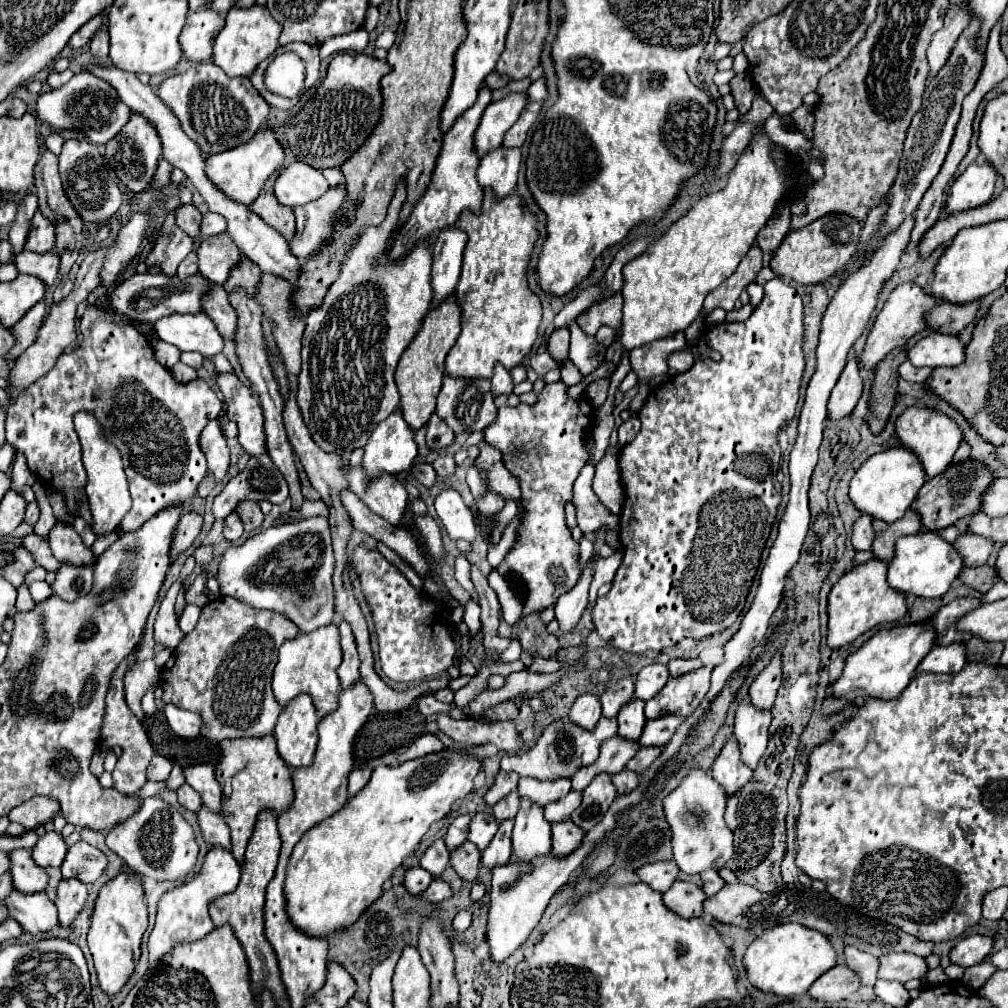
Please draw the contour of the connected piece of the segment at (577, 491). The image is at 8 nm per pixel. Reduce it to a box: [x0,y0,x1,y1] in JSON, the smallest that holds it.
[572,462,619,532]

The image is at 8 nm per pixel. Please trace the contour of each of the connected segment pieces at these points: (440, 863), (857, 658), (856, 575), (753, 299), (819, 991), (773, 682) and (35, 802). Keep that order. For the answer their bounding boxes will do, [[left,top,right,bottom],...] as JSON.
[[420,838,450,876],[828,622,934,702],[828,558,906,650],[746,282,764,308],[808,966,860,1002],[750,650,782,708],[8,796,60,830]]

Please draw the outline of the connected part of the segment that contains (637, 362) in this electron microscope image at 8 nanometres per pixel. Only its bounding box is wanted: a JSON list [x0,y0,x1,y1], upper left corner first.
[630,332,686,382]

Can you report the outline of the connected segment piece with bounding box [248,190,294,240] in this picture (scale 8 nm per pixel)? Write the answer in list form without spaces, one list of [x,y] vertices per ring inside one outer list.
[[[262,190],[260,196],[248,206],[252,212],[256,212],[268,226],[276,228],[286,240],[292,240],[294,232],[294,212],[292,208],[284,208],[278,204],[274,192]]]

